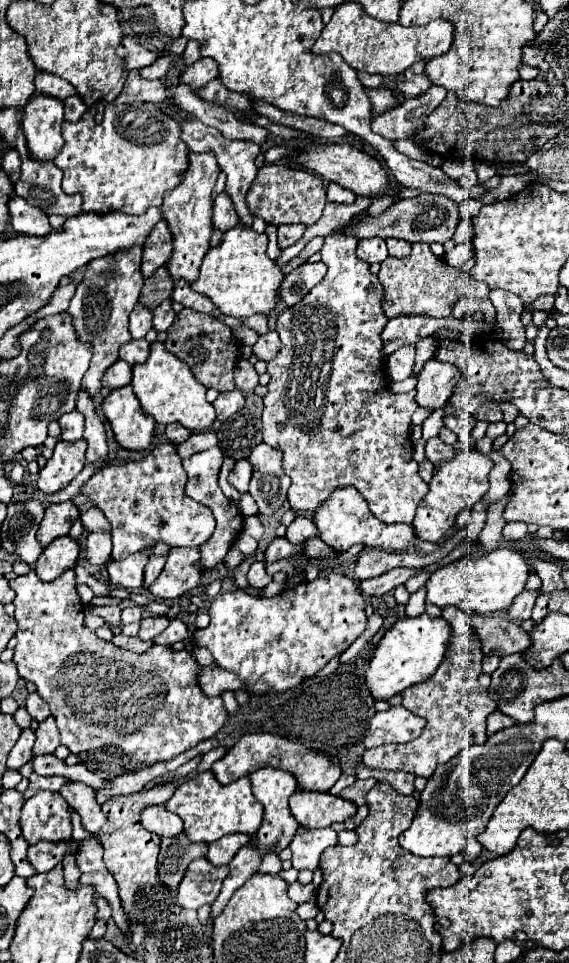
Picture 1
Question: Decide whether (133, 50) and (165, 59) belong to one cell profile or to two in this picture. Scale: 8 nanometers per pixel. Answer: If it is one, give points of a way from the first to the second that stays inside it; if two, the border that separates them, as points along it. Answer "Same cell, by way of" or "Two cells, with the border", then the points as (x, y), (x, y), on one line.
Two cells, with the border (140, 71), (143, 68), (146, 68), (147, 66), (153, 64), (153, 62), (157, 60), (160, 54)

